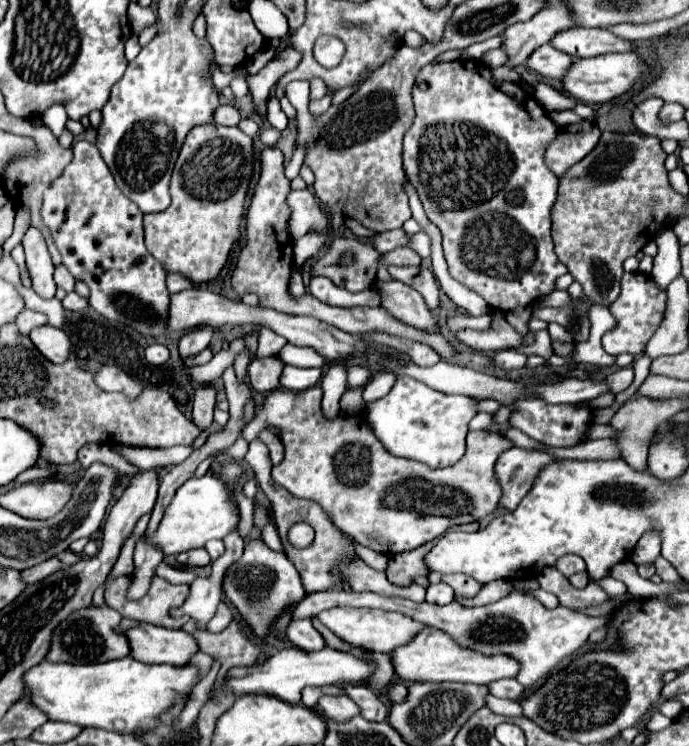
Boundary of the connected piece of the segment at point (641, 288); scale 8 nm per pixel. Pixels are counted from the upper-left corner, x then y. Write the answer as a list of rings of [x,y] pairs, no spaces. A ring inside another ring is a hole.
[[[625,272],[623,278],[621,278],[621,294],[609,306],[613,318],[617,320],[617,326],[603,334],[605,352],[611,354],[611,356],[617,356],[617,354],[623,354],[623,352],[629,352],[633,356],[643,354],[649,338],[655,334],[655,330],[663,322],[665,308],[667,308],[667,292],[661,290],[649,274],[643,274],[643,272],[627,274]]]

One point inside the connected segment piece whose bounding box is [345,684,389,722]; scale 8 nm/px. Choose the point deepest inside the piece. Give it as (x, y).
(372, 708)

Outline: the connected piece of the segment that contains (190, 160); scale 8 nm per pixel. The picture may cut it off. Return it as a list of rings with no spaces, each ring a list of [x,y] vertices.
[[[203,124],[189,132],[185,140],[173,176],[171,176],[171,206],[163,212],[145,214],[145,244],[147,250],[161,262],[167,272],[179,272],[193,282],[209,282],[219,276],[229,260],[229,254],[241,240],[241,222],[245,218],[245,198],[253,176],[253,138],[239,126]]]

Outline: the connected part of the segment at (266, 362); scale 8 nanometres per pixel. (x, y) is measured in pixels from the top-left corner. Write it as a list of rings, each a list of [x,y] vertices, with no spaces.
[[[277,356],[253,358],[253,362],[249,364],[249,386],[259,394],[267,394],[279,388],[281,372],[283,372],[283,362]]]

